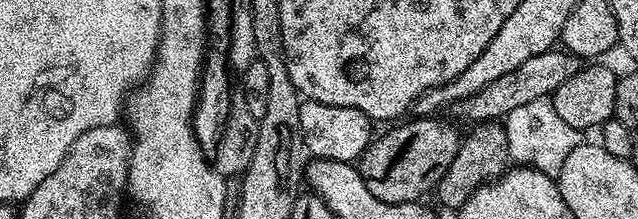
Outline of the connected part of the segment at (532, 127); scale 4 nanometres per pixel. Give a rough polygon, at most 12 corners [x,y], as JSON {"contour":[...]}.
{"contour":[[528,101],[504,120],[519,167],[557,177],[584,141],[554,108]]}

